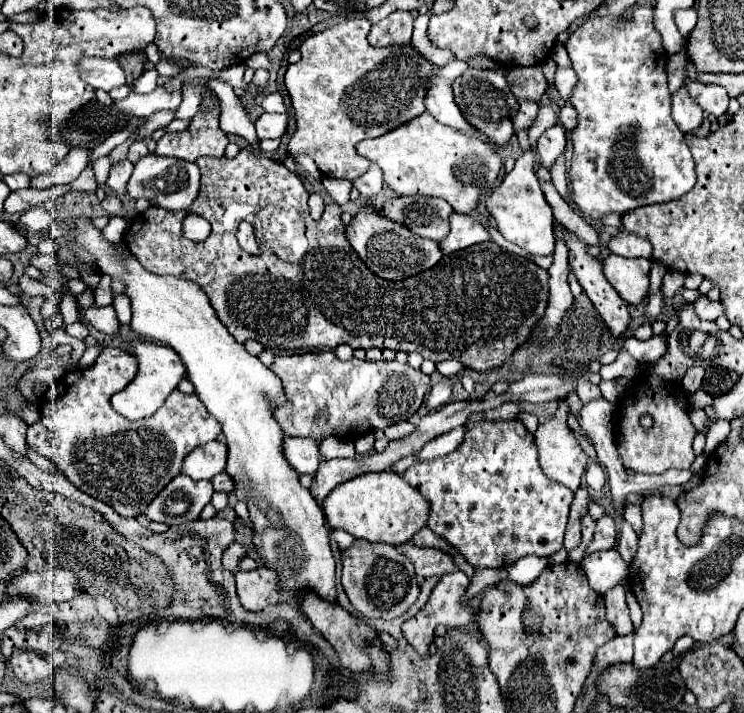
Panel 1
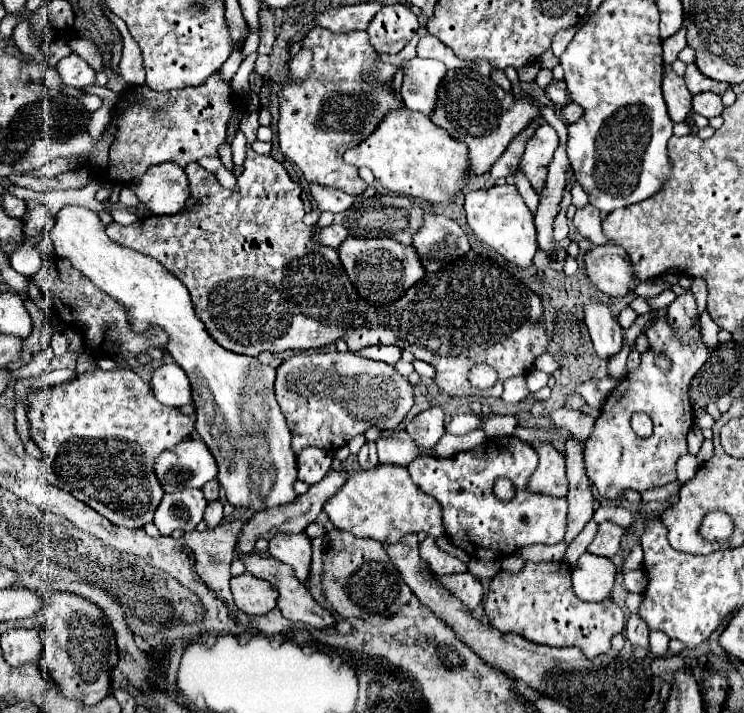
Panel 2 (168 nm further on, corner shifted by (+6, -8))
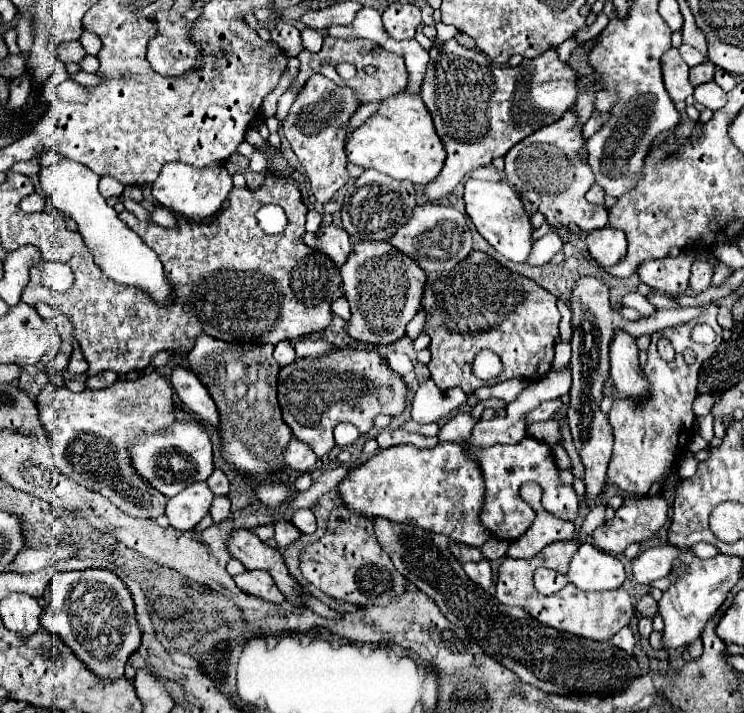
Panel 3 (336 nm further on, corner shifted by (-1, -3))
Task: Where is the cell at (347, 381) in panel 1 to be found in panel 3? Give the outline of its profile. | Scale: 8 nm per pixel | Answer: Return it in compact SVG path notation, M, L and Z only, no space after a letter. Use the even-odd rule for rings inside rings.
M342 347L322 357L302 357L282 367L278 377L278 399L282 417L294 437L308 443L310 449L322 457L336 445L334 427L338 423L352 423L360 433L368 433L374 417L400 415L408 403L408 385L388 367L380 353L372 349Z

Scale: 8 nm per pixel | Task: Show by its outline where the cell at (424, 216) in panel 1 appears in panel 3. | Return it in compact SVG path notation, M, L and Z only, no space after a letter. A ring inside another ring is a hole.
M374 169L364 171L358 179L348 185L346 199L342 205L342 225L354 239L362 241L388 241L396 231L406 225L416 207L416 191L408 181L394 181Z

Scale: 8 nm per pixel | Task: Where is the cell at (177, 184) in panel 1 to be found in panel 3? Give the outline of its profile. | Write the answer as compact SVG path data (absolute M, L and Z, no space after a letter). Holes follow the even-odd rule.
M172 161L162 167L158 179L152 183L154 199L162 207L186 219L206 219L214 215L222 207L222 201L228 197L230 189L232 189L232 177L228 169L224 167L224 161L214 161L212 165L202 167L202 169L190 167L180 161Z

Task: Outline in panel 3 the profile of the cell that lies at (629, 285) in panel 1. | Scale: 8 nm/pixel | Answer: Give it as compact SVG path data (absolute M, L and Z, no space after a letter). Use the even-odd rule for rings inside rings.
M604 227L600 231L592 231L588 233L586 243L592 259L602 267L616 265L620 259L626 257L626 247L628 247L626 235L620 233L618 229Z

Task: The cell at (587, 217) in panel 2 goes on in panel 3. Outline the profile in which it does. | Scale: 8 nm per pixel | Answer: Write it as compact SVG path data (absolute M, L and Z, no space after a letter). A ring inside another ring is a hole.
M566 111L556 123L538 129L514 145L504 157L504 171L506 179L516 187L516 191L530 199L536 209L544 213L548 223L576 223L584 233L590 233L604 227L604 215L608 215L608 211L602 205L592 205L584 199L584 193L592 187L594 179L590 167L578 161L578 151L582 145L584 139L582 133L576 131L576 115Z

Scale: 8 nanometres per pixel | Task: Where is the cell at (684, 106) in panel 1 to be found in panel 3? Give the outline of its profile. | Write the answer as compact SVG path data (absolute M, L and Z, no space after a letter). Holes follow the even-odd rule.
M670 49L668 55L662 59L662 77L664 77L664 87L674 103L686 101L694 93L694 87L688 81L688 65L682 61L678 49Z

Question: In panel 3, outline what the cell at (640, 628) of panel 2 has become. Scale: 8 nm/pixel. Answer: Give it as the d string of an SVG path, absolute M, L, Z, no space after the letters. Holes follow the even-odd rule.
M644 595L644 597L640 597L638 603L636 603L636 611L638 611L638 615L642 615L642 617L654 619L656 613L658 613L658 605L656 605L656 601L652 599L652 595Z

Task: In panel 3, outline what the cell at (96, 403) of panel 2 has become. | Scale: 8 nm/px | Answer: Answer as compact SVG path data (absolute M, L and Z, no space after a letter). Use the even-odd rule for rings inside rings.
M152 371L136 381L118 379L110 387L86 389L78 395L70 393L66 385L48 383L40 389L36 407L62 475L104 495L132 517L156 519L164 515L168 499L136 473L130 459L130 443L140 433L164 431L176 421L172 387L164 377Z

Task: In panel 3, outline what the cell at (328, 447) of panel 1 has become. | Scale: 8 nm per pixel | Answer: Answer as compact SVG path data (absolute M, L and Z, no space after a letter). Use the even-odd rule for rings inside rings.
M294 437L290 441L290 445L286 447L286 451L284 451L284 461L286 461L286 465L290 469L306 473L306 471L310 471L314 467L316 455L314 455L314 451L308 445L296 441L296 437Z

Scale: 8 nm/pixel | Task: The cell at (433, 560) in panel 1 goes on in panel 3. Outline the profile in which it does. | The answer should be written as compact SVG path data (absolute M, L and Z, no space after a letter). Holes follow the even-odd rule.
M452 543L450 545L450 551L452 551L452 555L460 561L460 563L468 563L468 561L480 561L482 559L482 553L480 553L480 549L476 547L468 547L468 545L464 545L464 543Z

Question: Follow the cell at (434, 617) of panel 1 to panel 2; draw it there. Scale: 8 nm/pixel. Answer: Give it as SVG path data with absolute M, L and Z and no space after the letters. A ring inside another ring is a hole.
M463 572L463 574L449 574L449 576L441 576L441 584L455 596L459 596L469 610L475 610L475 606L481 602L483 598L483 586L481 582L471 574L471 572Z

